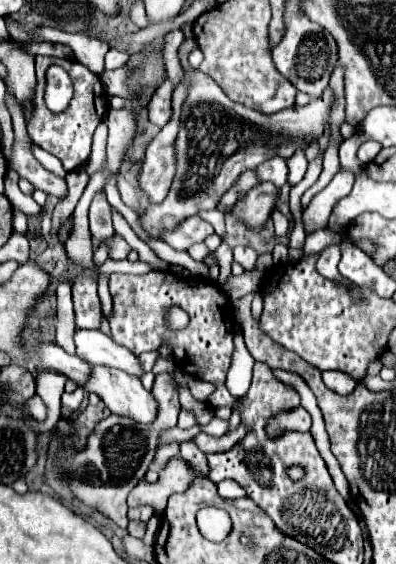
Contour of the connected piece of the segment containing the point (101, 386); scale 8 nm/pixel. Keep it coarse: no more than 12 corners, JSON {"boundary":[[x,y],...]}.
{"boundary":[[93,366],[83,387],[135,422],[157,418],[157,402],[139,378]]}

